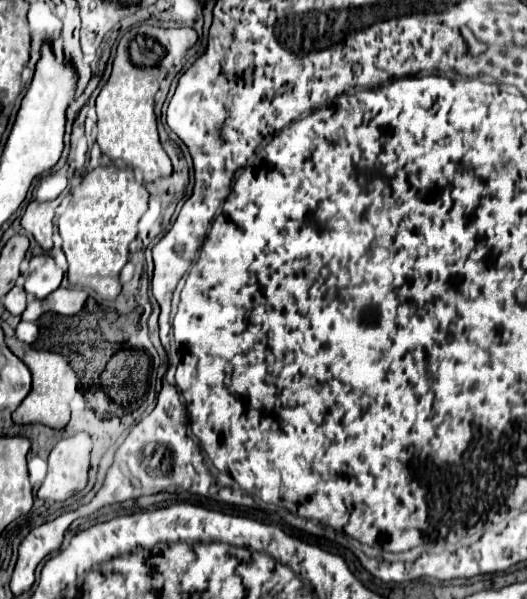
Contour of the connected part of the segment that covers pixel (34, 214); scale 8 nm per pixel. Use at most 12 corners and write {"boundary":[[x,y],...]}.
{"boundary":[[61,198],[29,202],[21,226],[43,250],[53,246],[53,214]]}

